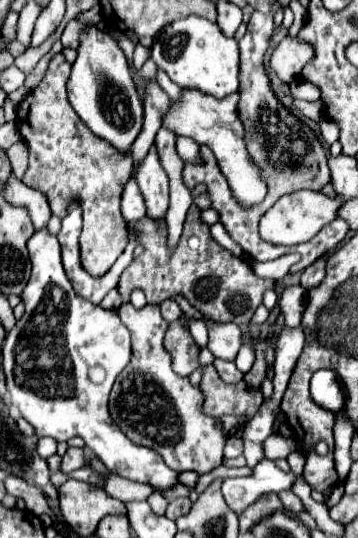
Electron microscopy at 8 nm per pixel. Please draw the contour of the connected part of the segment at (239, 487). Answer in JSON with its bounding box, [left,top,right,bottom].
[221,459,297,513]

